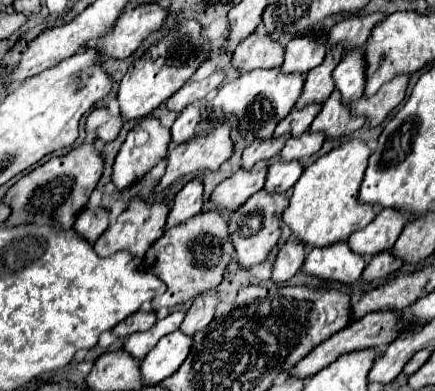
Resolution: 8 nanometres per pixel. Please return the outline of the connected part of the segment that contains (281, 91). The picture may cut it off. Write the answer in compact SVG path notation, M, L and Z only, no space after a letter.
M281 68L269 70L251 70L241 74L237 80L221 86L211 100L211 106L217 106L223 112L223 118L233 118L239 122L239 130L247 134L247 138L269 138L275 126L291 112L297 104L305 84L305 74L293 72L285 74Z

